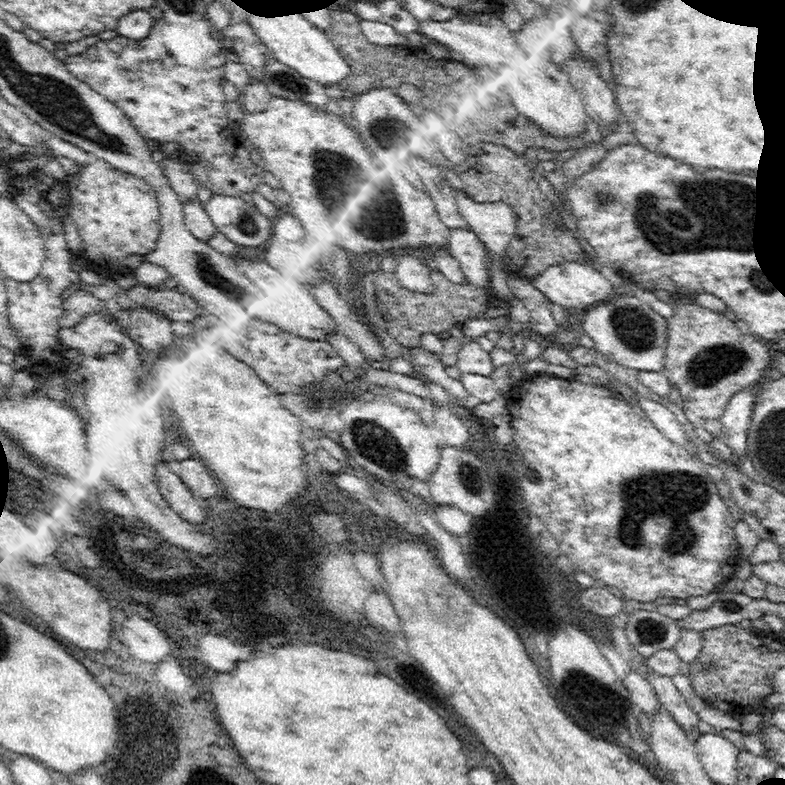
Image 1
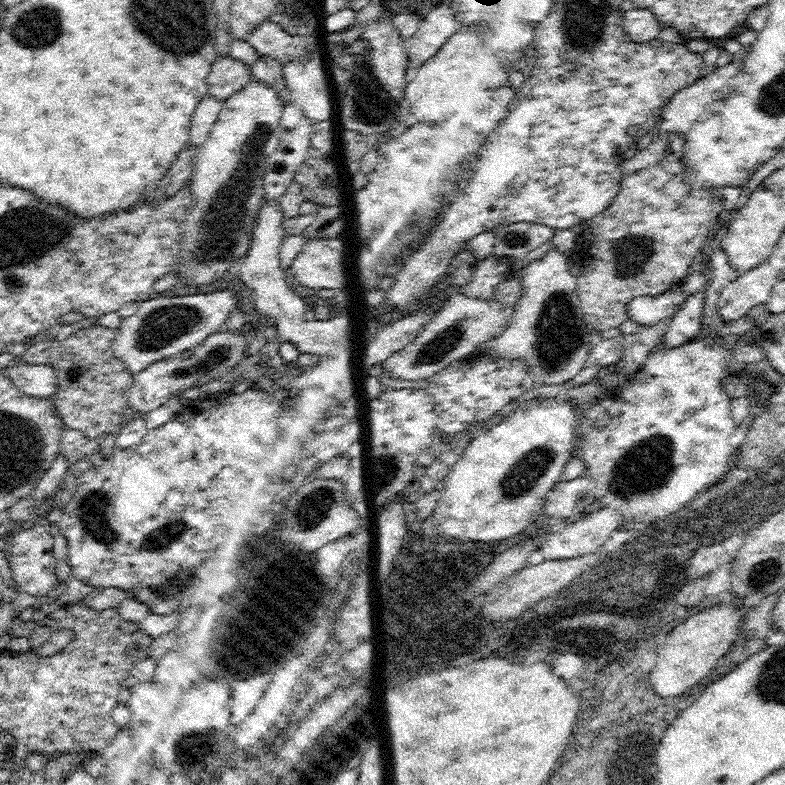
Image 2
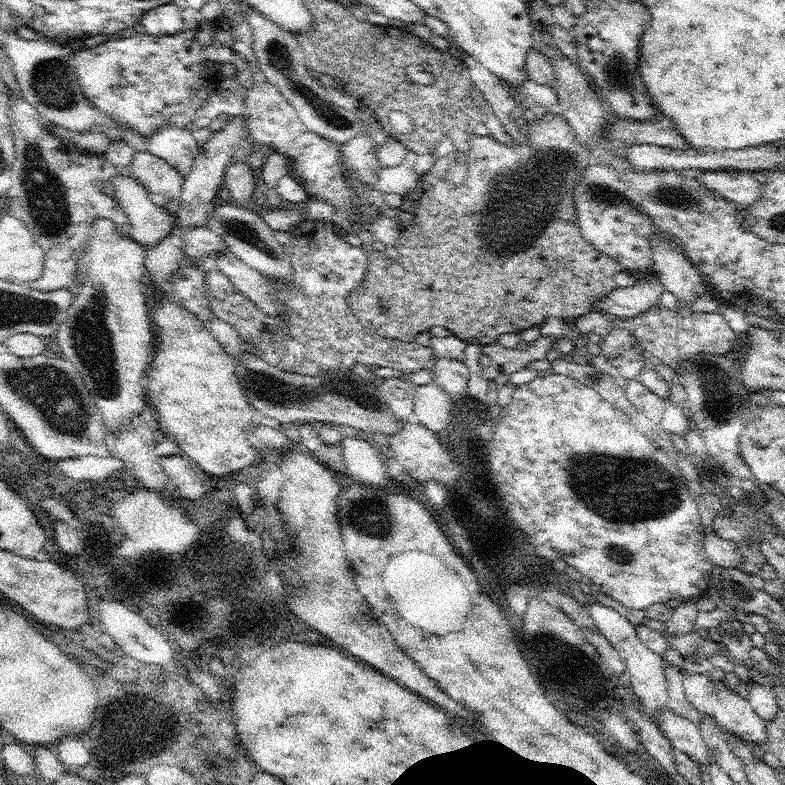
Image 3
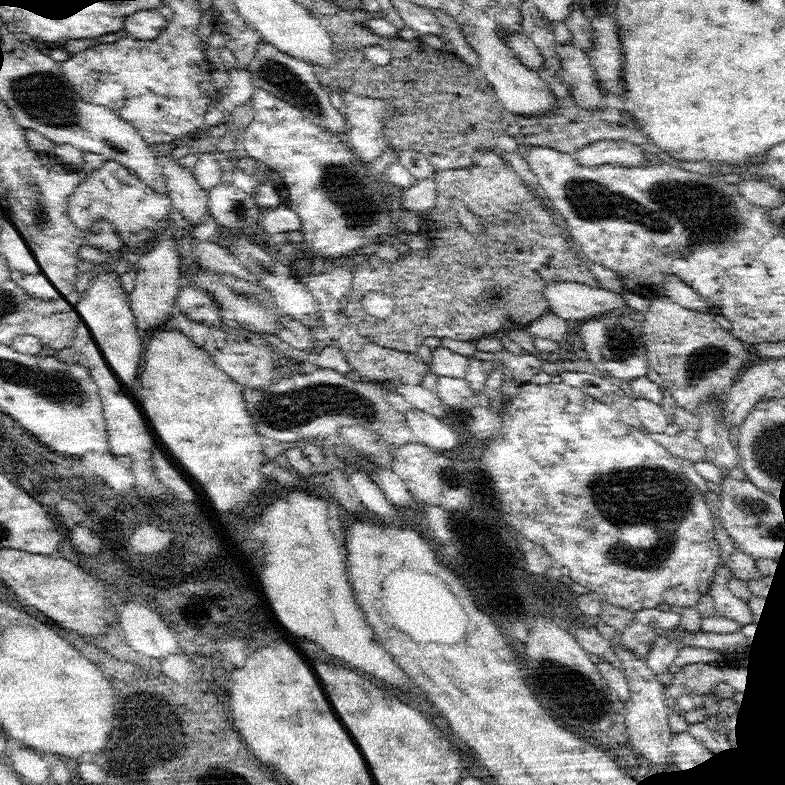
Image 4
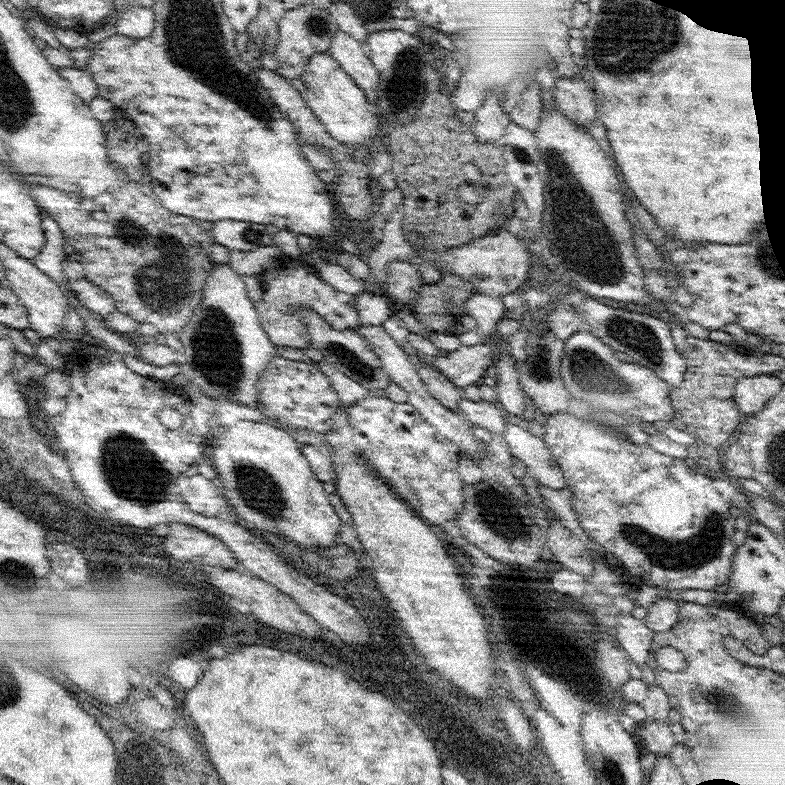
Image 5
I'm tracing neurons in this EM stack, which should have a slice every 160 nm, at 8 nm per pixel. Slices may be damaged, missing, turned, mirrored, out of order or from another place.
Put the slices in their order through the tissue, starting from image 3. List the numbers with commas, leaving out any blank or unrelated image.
3, 4, 1, 2, 5

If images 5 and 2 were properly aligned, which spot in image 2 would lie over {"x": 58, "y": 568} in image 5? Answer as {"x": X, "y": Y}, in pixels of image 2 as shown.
{"x": 715, "y": 574}

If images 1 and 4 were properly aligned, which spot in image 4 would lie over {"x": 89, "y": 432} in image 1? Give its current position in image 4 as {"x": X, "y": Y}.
{"x": 106, "y": 418}

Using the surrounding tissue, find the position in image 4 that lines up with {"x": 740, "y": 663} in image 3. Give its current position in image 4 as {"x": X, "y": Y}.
{"x": 735, "y": 666}

